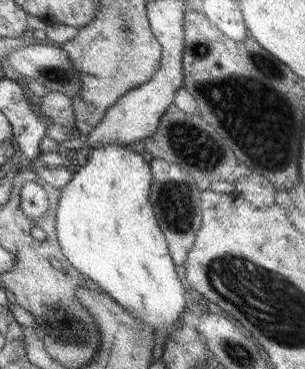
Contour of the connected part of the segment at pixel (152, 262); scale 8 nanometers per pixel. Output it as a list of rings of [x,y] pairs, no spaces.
[[[125,144],[93,146],[85,165],[73,174],[65,188],[60,189],[56,231],[62,253],[73,269],[92,281],[96,288],[103,289],[133,318],[147,322],[147,326],[151,326],[155,333],[163,334],[167,343],[176,330],[175,326],[189,310],[190,300],[179,280],[165,235],[153,214],[151,183],[151,164],[143,160],[141,154],[129,149]]]

